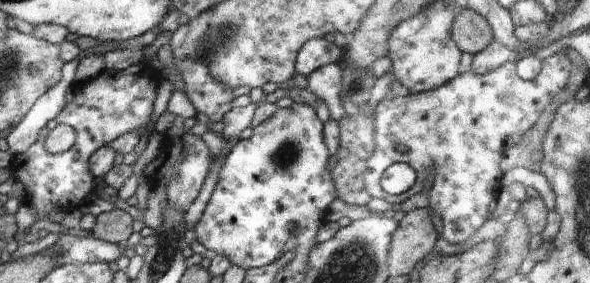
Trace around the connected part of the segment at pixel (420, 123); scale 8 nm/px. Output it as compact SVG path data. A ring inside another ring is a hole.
M550 51L541 60L541 72L531 80L523 80L517 74L516 62L507 62L485 75L467 71L441 85L423 93L410 93L407 96L393 95L390 91L379 101L374 109L375 134L374 151L366 160L366 171L362 174L364 189L371 198L385 199L390 204L401 204L414 195L419 195L424 189L423 185L429 175L433 176L433 184L429 189L429 205L444 222L440 237L451 245L462 246L467 244L471 236L491 217L489 207L500 193L501 160L504 155L505 139L509 135L523 137L530 127L539 121L543 109L551 103L556 93L563 91L574 64L562 51ZM395 145L405 146L405 151L397 151ZM402 162L413 169L417 175L415 184L411 189L401 195L385 195L380 187L380 178L383 171Z

